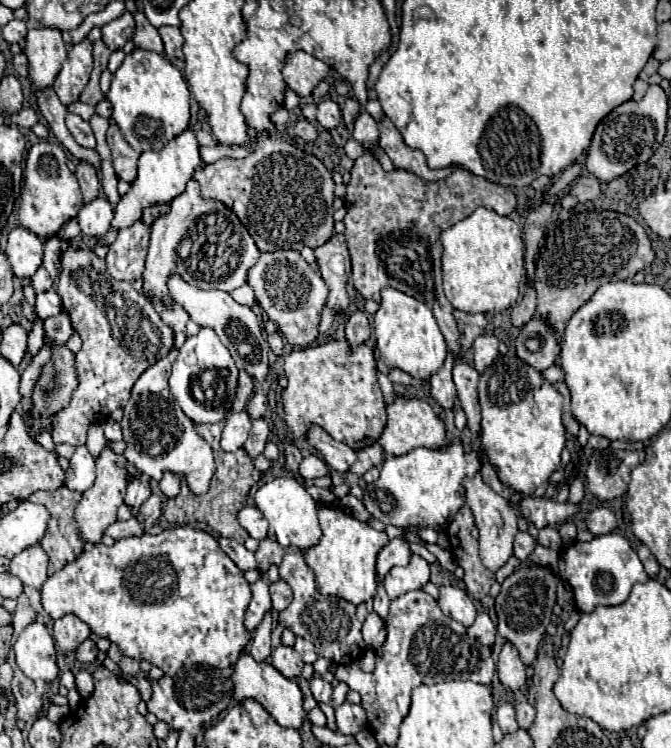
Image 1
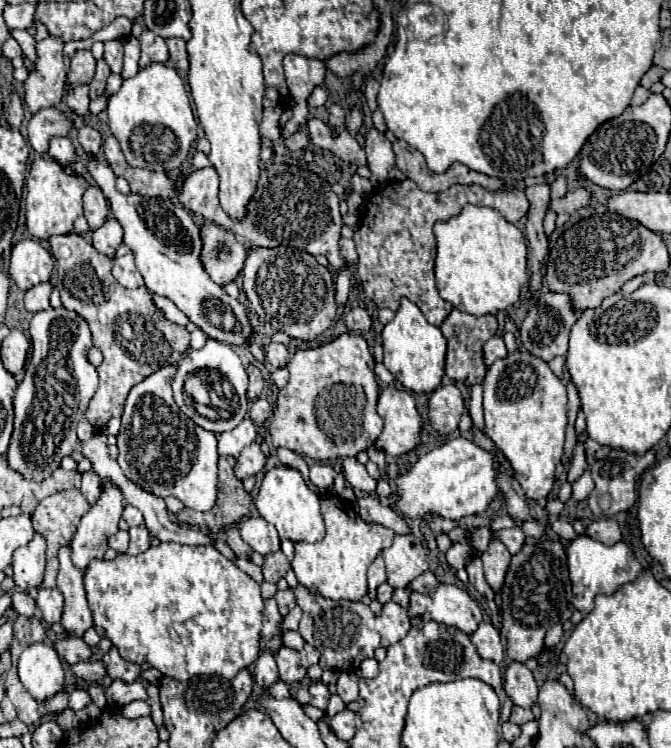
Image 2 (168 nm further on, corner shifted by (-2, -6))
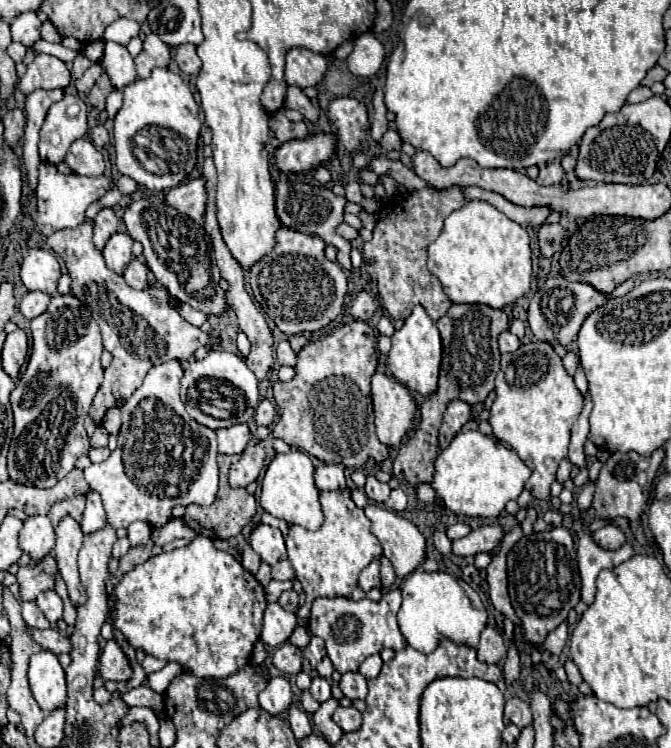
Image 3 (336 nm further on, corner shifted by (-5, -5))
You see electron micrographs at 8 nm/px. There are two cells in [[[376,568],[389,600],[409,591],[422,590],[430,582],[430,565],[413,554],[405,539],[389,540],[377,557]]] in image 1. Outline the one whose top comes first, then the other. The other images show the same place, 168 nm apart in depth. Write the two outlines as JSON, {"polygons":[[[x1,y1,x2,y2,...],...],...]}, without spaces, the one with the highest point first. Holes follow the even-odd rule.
{"polygons":[[[395,538,389,540,377,557,377,573,380,580,383,580,386,573,395,566,406,566,413,557,413,551,405,539]],[[415,554,408,565,393,567,381,580,389,600,397,599,409,591,422,590,427,582,430,582,430,565]]]}

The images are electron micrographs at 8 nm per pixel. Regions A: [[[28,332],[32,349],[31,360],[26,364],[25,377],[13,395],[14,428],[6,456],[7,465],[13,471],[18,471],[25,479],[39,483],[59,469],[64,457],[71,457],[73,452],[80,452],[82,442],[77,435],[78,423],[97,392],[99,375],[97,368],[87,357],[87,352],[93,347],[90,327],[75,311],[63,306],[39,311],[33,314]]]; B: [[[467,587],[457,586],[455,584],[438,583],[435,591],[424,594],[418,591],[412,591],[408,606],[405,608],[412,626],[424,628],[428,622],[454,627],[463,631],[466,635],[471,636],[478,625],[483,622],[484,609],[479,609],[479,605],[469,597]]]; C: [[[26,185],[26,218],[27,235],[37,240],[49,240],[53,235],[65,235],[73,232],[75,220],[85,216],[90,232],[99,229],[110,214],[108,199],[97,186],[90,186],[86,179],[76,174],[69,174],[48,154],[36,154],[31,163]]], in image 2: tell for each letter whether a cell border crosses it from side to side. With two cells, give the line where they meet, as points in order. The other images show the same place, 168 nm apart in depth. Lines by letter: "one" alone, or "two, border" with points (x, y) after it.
A: one
B: one
C: two, border (90, 186), (82, 194), (84, 215)

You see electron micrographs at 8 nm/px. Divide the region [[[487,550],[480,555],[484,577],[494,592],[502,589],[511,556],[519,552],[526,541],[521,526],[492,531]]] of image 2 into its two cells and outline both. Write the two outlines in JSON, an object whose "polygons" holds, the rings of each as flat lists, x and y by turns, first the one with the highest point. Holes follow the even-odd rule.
{"polygons":[[[520,525,511,528,504,528,498,531,492,531,490,537,491,540,501,541,504,547,507,547,507,550,509,550,511,555,518,553,521,546,527,542,526,536,523,534]],[[491,540,487,550,480,555,484,569,484,577,494,592,502,589,505,575,511,561,511,553,498,540]]]}

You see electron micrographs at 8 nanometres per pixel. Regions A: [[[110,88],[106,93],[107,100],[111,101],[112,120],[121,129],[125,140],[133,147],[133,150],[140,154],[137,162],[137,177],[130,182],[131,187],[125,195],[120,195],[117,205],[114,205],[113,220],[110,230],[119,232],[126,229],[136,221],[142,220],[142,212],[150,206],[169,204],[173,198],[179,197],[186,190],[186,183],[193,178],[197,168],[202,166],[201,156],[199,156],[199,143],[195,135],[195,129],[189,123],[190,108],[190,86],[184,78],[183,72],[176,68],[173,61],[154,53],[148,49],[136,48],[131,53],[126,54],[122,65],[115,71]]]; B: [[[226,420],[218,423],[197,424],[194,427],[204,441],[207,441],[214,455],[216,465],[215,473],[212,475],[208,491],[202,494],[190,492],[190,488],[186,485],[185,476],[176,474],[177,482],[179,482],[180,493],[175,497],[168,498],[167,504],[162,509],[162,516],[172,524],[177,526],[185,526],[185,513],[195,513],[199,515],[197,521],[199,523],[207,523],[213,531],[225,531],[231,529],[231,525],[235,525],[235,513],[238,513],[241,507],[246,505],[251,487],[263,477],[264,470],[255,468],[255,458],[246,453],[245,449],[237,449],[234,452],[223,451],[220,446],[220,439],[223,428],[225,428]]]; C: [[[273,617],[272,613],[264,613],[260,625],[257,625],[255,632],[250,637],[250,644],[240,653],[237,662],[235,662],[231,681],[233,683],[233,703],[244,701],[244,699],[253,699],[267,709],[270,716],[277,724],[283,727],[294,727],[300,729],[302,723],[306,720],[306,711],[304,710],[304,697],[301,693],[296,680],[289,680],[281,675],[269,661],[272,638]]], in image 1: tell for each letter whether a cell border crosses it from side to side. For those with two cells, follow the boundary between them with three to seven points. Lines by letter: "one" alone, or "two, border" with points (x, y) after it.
A: two, border (189, 127), (179, 132), (161, 148), (144, 150), (139, 153)
B: one
C: two, border (247, 647), (250, 654), (257, 660), (268, 660)

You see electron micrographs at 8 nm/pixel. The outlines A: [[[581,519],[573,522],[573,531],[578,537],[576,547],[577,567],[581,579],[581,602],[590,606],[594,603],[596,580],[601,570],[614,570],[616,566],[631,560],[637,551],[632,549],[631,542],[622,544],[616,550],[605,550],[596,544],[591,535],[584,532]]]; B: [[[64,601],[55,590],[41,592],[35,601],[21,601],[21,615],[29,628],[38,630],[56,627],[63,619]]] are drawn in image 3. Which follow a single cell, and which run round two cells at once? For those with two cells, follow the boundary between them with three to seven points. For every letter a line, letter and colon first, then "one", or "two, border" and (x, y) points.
A: one
B: two, border (35, 601), (37, 607), (52, 625)

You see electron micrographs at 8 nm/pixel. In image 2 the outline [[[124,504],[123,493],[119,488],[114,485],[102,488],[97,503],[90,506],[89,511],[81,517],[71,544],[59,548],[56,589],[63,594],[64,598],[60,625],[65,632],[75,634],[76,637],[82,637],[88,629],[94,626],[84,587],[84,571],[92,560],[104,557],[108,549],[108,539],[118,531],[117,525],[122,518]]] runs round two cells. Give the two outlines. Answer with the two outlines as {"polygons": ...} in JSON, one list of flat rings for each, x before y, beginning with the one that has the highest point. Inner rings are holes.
{"polygons":[[[114,485,102,488,100,497,95,505,90,506,89,511,81,517,77,532,71,541,71,559,73,565,80,571,86,571,92,560,101,559,108,549,108,539,118,531,118,523,124,510,124,498,122,491]],[[70,545,59,548,59,568,56,577,56,589,63,594,64,609,60,625,65,632,82,637,94,626,91,609,86,597,84,587,84,571,73,565]]]}

